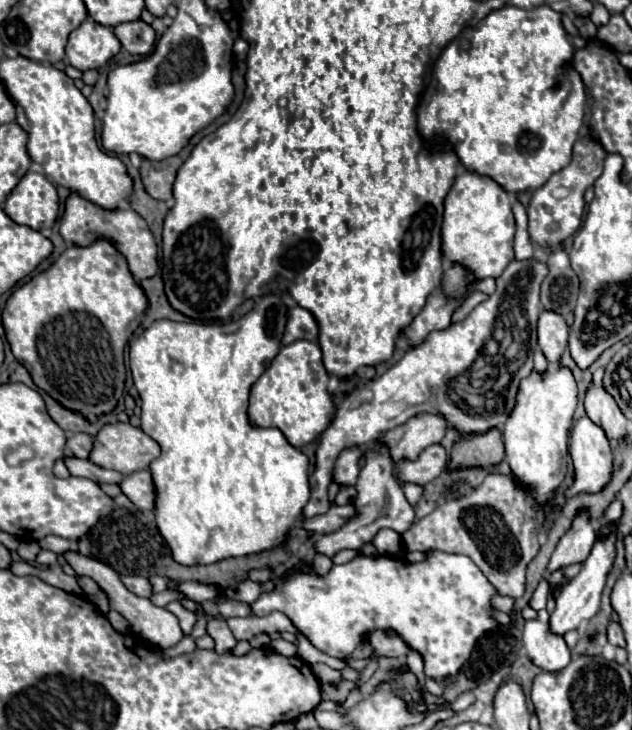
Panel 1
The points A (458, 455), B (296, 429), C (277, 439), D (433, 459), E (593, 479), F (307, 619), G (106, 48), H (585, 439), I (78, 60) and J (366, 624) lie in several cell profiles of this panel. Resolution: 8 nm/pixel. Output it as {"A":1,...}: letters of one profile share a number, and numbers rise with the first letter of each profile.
{"A":1,"B":2,"C":3,"D":4,"E":5,"F":6,"G":7,"H":5,"I":7,"J":6}

